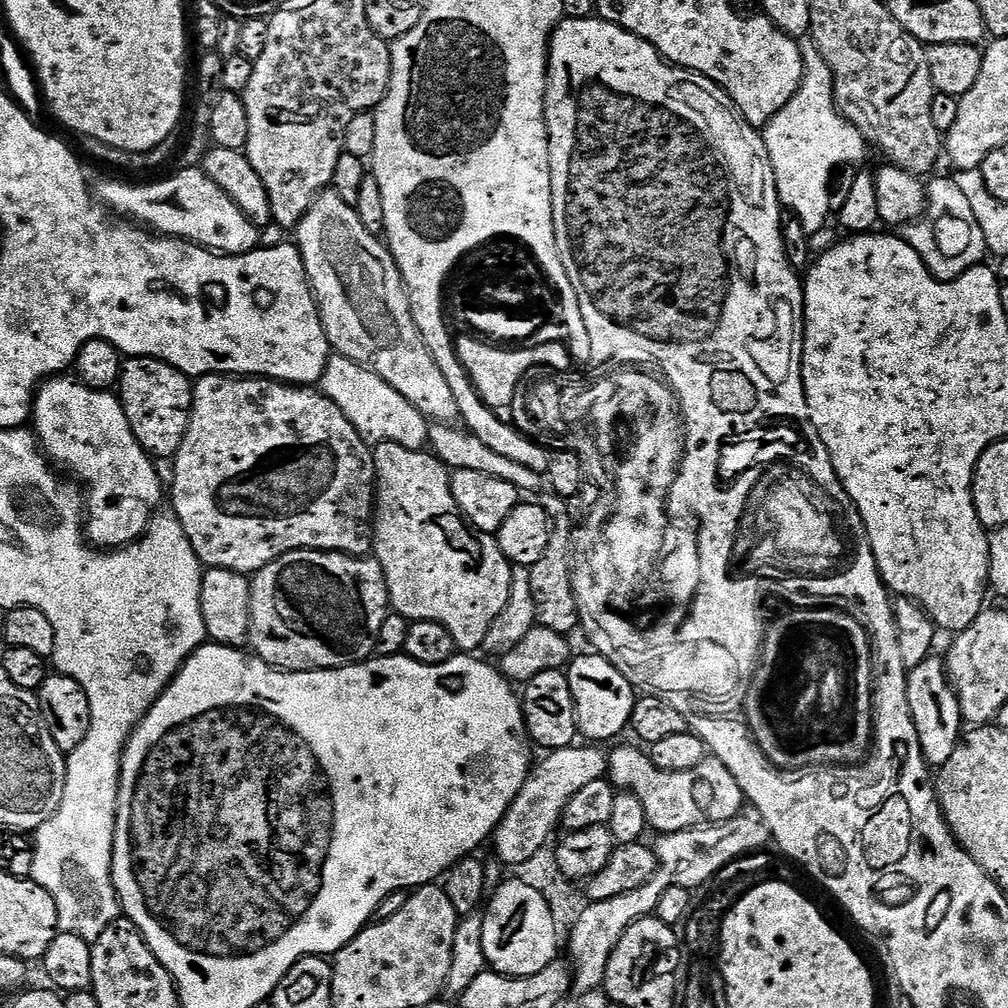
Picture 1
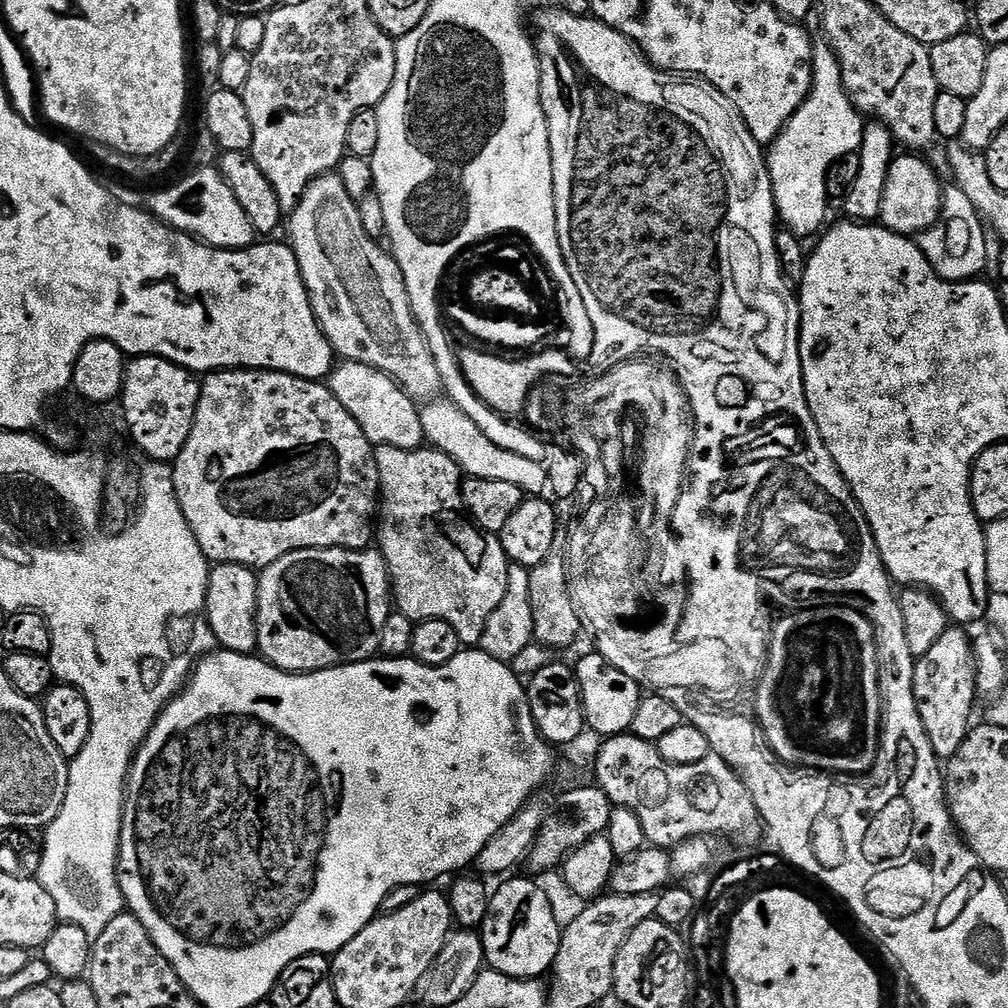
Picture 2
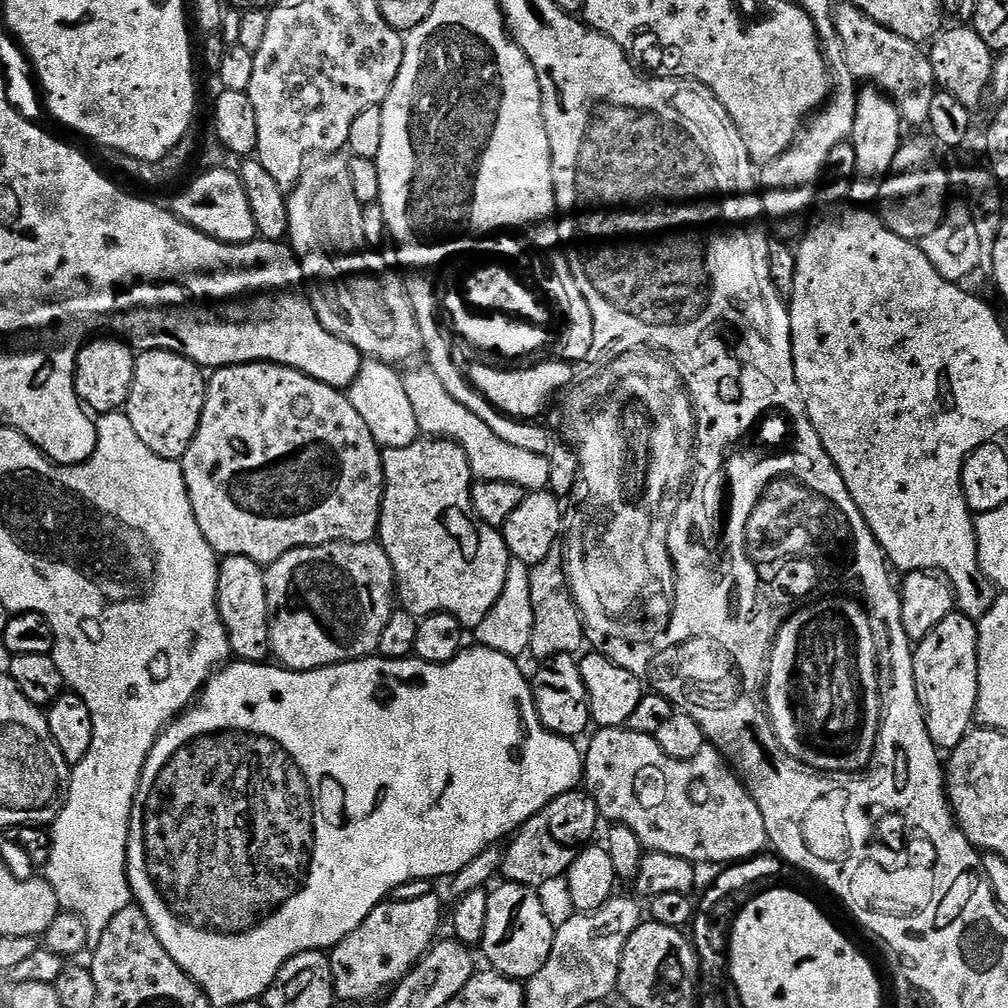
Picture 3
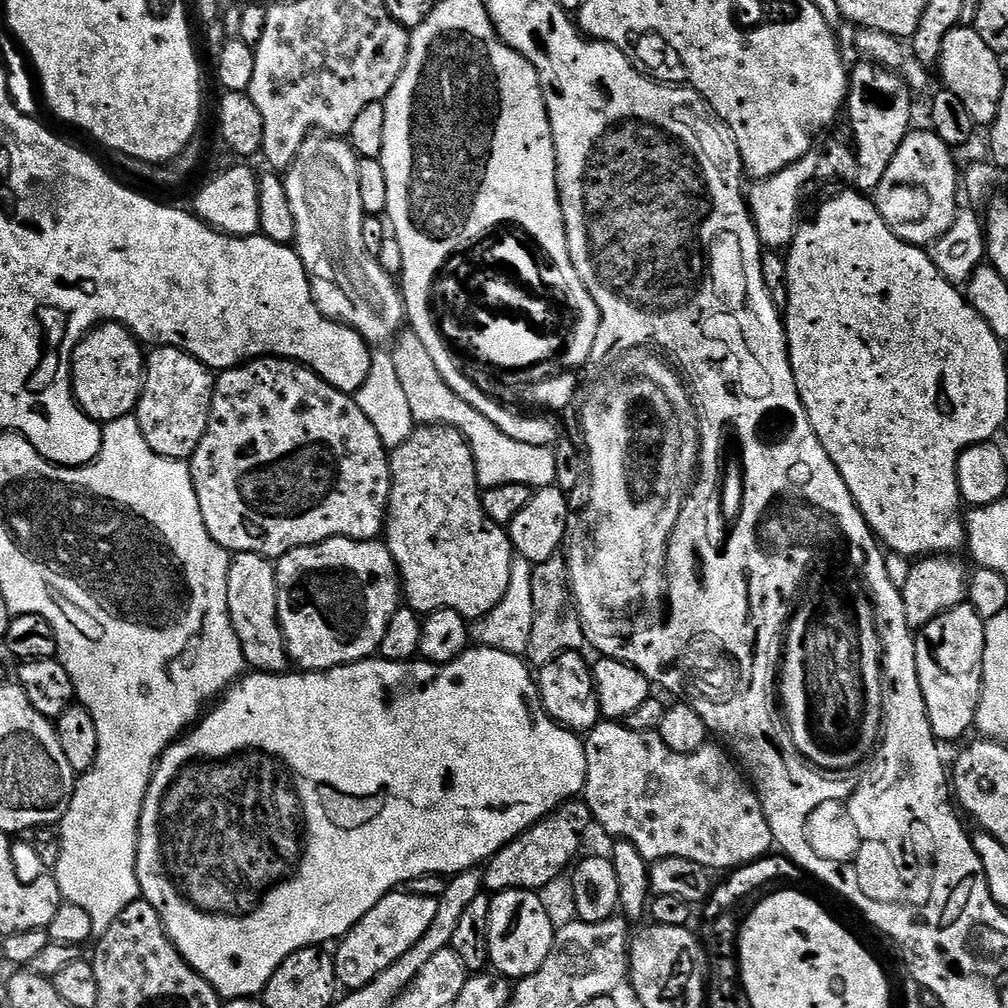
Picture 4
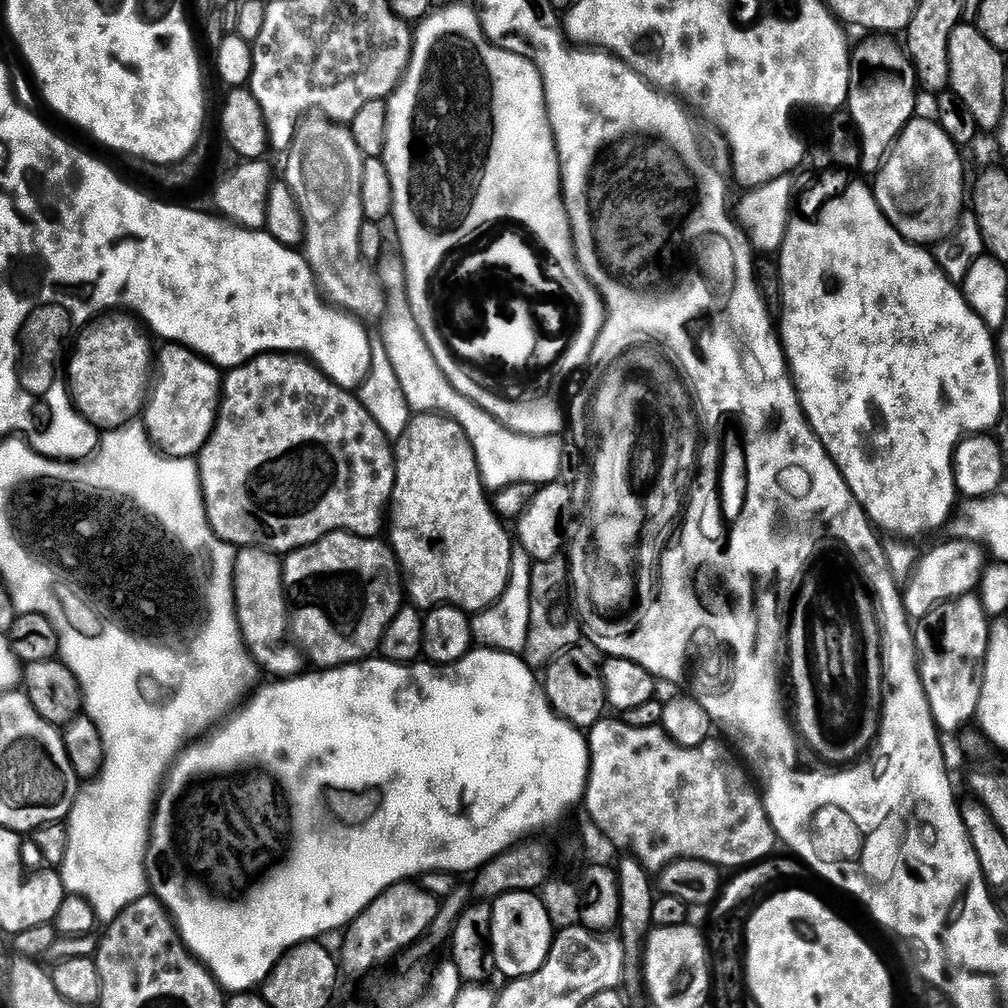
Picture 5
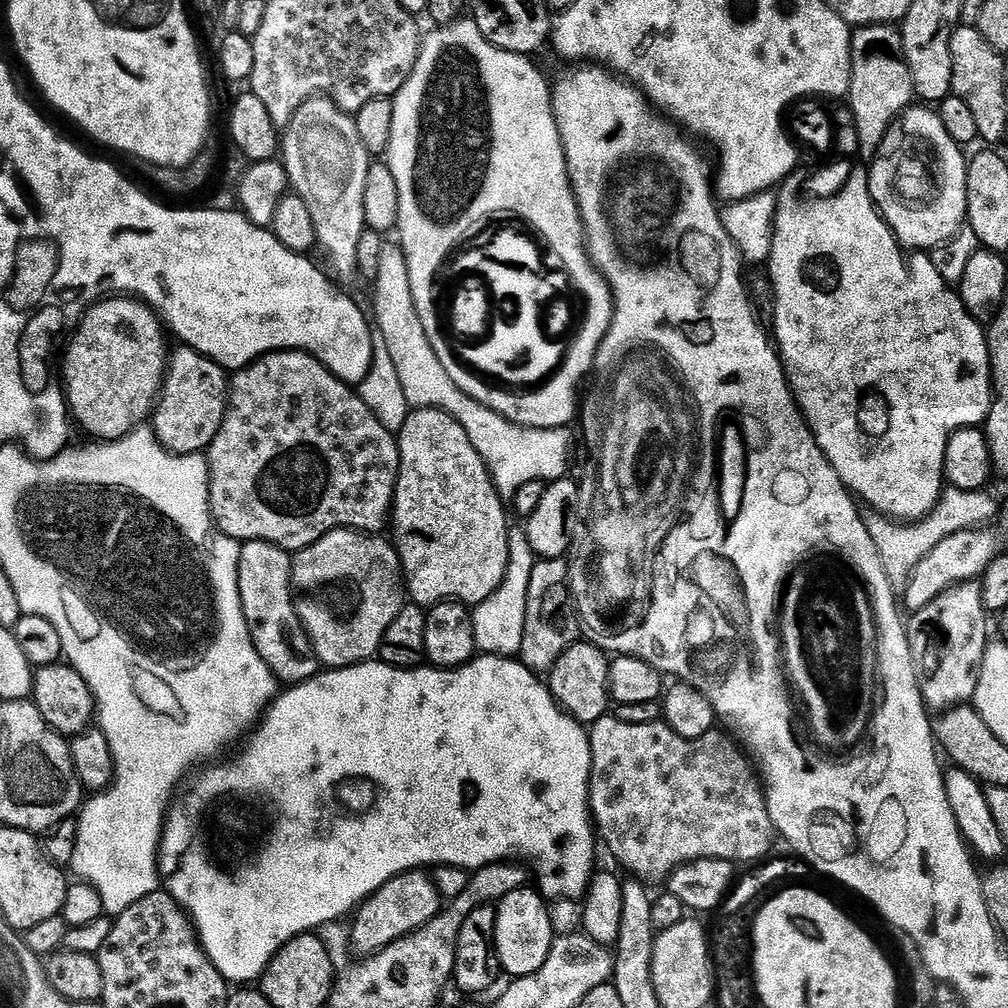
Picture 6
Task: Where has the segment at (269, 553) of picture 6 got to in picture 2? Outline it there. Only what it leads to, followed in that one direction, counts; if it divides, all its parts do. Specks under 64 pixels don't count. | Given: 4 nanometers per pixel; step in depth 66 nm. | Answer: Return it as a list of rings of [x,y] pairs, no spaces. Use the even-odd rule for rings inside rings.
[[[216,564],[208,575],[208,624],[225,652],[252,654],[260,643],[260,577],[244,564]]]

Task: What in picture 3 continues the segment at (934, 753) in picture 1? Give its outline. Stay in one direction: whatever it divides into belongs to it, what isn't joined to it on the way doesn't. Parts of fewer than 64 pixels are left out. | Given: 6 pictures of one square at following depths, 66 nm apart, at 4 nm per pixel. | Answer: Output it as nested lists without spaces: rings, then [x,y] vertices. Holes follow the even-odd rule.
[[[953,610],[926,636],[915,645],[912,657],[914,658],[914,678],[920,704],[924,708],[924,715],[928,722],[928,733],[936,744],[937,749],[951,750],[957,748],[962,738],[967,736],[973,727],[972,720],[977,719],[976,703],[980,693],[980,674],[982,661],[978,654],[980,635],[976,629],[977,621],[970,619],[959,610]]]

